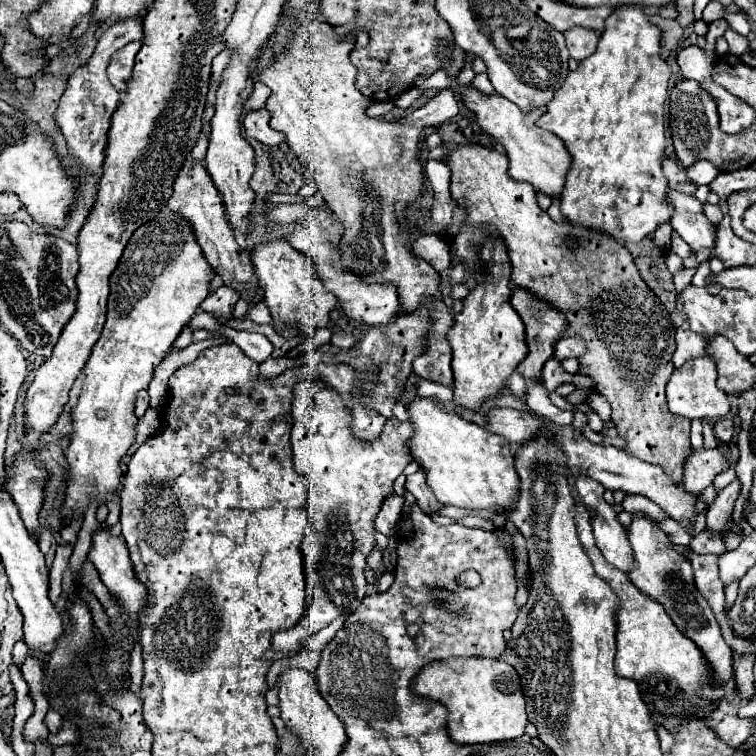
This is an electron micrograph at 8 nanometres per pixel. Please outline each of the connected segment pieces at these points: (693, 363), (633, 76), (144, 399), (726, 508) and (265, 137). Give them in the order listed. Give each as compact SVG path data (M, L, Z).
M709 355L687 361L681 369L673 371L673 375L667 383L669 411L675 415L681 415L685 419L709 419L709 421L723 419L729 413L729 397L725 391L717 389L715 381L717 381L715 361Z
M623 5L615 11L615 15L607 17L605 23L605 31L599 39L597 51L593 55L589 55L587 59L583 59L577 67L577 71L569 73L565 79L565 85L555 93L555 97L551 99L551 103L547 103L547 113L541 115L537 119L537 125L541 129L551 131L553 135L557 135L563 145L567 147L569 155L571 155L571 167L567 171L565 177L565 187L561 191L561 213L563 217L573 225L573 227L585 227L591 231L599 231L605 235L611 235L615 241L623 241L623 243L639 243L641 239L645 239L649 233L653 233L657 229L659 223L667 223L671 219L671 205L665 203L665 189L667 189L667 179L661 171L661 159L663 159L663 151L665 151L665 135L663 135L663 103L667 99L667 81L671 77L671 69L669 65L659 57L659 47L661 47L661 31L649 23L647 15L643 13L643 9L639 5Z
M139 391L133 405L135 405L135 417L143 417L145 411L149 409L149 393L147 391Z
M739 479L731 481L725 489L719 491L715 501L707 509L707 529L711 529L711 531L727 531L727 529L735 527L729 521L729 515L731 515L731 511L735 507L735 501L737 501L739 493L741 493L741 481Z
M259 109L259 111L249 111L245 121L243 121L243 127L247 131L247 137L253 137L265 145L279 145L283 143L283 133L271 129L269 125L269 119L271 119L271 113L265 111L265 109Z

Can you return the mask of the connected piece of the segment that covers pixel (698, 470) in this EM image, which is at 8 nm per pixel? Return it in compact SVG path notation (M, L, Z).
M697 449L685 463L683 489L695 497L711 485L715 475L729 469L725 455L719 449Z

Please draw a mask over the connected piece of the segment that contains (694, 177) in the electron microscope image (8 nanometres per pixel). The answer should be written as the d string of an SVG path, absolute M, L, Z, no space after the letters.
M705 159L695 161L693 165L687 167L689 179L691 179L693 183L697 183L697 185L709 185L719 173L721 173L721 171L719 171L711 161L705 161Z

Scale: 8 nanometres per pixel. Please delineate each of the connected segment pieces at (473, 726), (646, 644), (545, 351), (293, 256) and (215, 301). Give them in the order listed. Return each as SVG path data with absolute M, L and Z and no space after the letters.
M449 657L445 661L433 661L415 675L411 691L445 705L449 737L459 745L515 739L523 735L529 723L519 675L511 665L499 659Z
M573 491L575 497L575 525L579 533L579 543L583 545L585 553L589 555L595 573L609 583L609 587L619 597L619 607L615 611L615 625L617 625L617 655L615 655L615 671L619 677L627 677L637 681L641 689L641 697L657 725L667 729L675 729L679 723L687 723L687 719L705 719L713 705L701 701L695 695L697 687L709 687L711 671L707 661L703 659L699 647L687 639L663 611L663 607L651 599L647 599L623 571L615 571L611 567L599 547L595 547L595 537L591 531L591 519L581 503L579 495Z
M515 289L515 291L513 291L511 305L513 305L513 309L519 313L521 321L525 323L525 341L527 341L527 349L529 349L529 351L527 351L527 357L517 365L517 371L519 371L523 377L541 381L541 379L543 379L541 369L543 369L545 361L553 355L553 345L557 343L559 335L567 329L565 315L559 313L555 307L547 305L545 301L537 299L535 295L531 295L531 293L525 291L525 289Z
M275 239L259 245L251 259L255 263L255 275L265 289L265 305L271 311L275 331L297 329L309 337L313 337L321 327L333 331L333 327L329 327L329 311L337 307L337 297L325 289L321 277L313 271L311 261L303 255L303 251L295 251L285 239Z
M223 285L203 301L201 309L219 317L219 319L231 319L235 303L237 303L237 291Z

